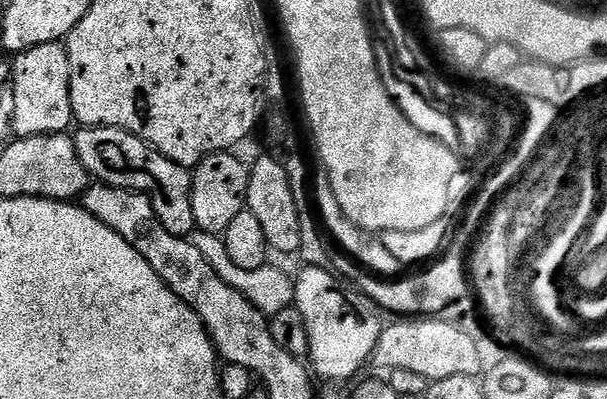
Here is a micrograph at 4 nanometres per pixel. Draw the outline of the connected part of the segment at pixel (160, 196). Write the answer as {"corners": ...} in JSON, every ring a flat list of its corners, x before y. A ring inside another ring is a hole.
{"corners":[[84,127,79,130,80,134,75,134,76,151,84,166,88,168,89,174,97,182,105,185,113,185,119,189,129,189,138,191,150,199,150,203,156,212,156,218,170,231,170,235,188,237,192,230,196,228,194,219,194,207,192,206,192,175,187,169,183,169,178,163,166,159,157,149,147,145,142,139,138,139,132,133,124,129,109,129,107,127]]}

